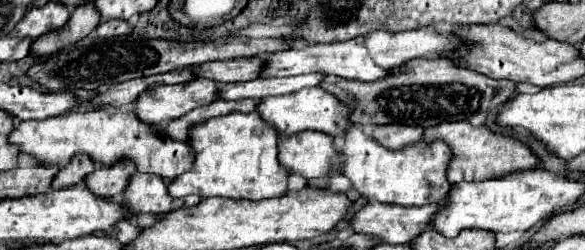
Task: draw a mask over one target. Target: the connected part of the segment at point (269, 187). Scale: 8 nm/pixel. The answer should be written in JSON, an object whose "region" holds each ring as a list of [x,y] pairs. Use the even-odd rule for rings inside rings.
{"region":[[[258,111],[254,113],[232,113],[216,119],[208,119],[204,125],[192,127],[192,135],[188,137],[196,157],[194,165],[188,173],[182,173],[168,185],[168,193],[172,197],[232,197],[232,199],[268,199],[268,197],[282,197],[288,187],[290,171],[278,161],[278,141],[280,133],[276,127],[260,117]]]}

